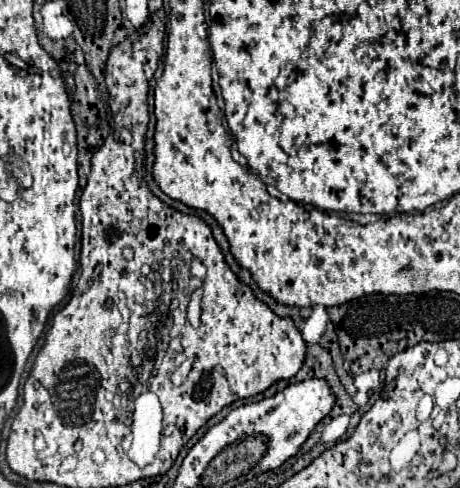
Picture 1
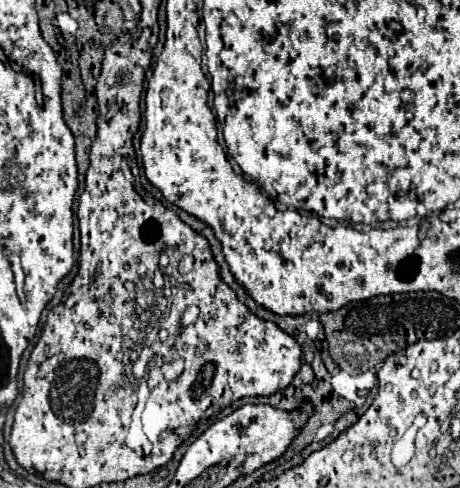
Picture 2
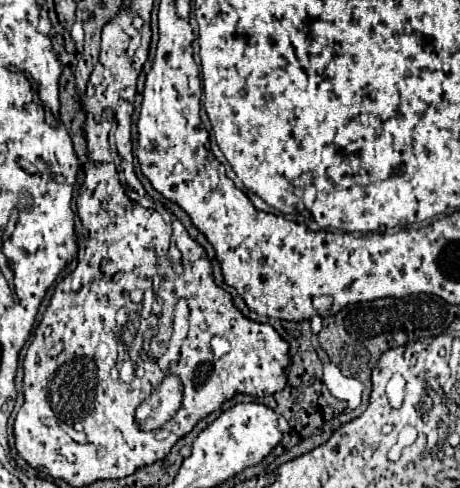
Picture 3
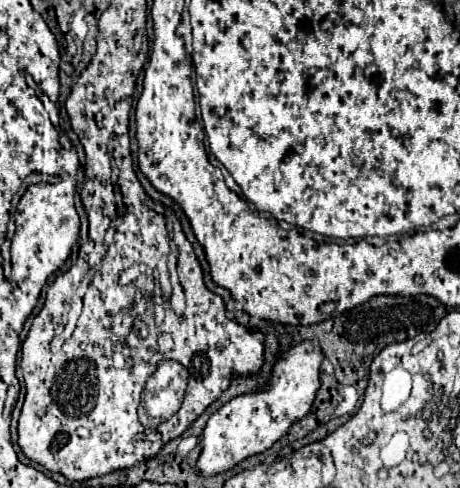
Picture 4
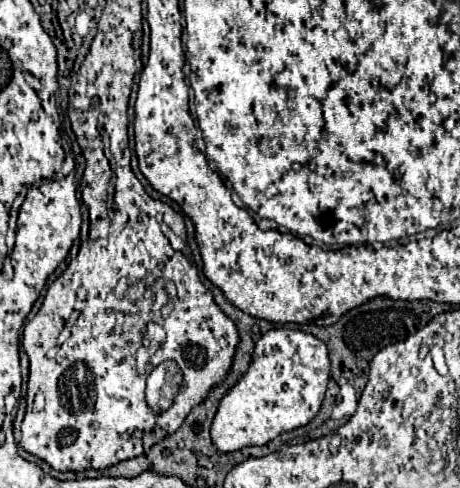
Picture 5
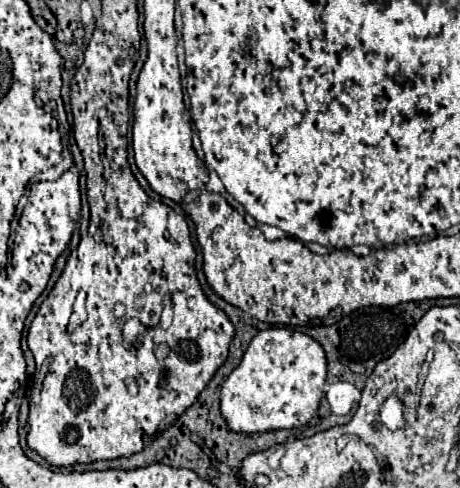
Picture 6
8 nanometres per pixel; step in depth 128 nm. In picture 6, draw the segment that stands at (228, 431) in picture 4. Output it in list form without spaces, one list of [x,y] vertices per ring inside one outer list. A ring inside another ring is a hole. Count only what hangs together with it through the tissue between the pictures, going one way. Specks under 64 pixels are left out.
[[[268,328],[252,338],[240,366],[224,380],[220,414],[230,432],[256,434],[300,428],[316,414],[324,396],[324,384],[324,348],[304,332],[292,328]]]

